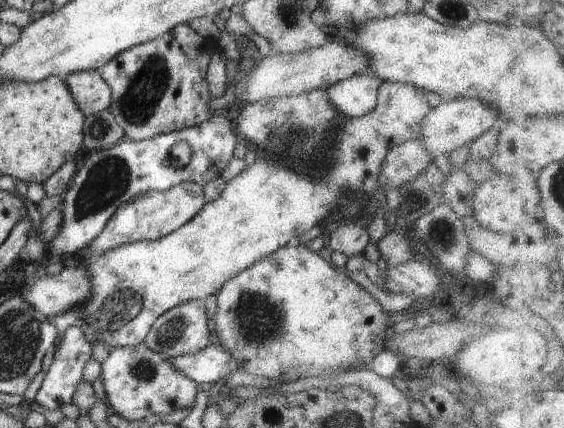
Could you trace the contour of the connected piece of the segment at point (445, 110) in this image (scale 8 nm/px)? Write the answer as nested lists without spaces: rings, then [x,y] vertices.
[[[459,97],[452,101],[442,101],[432,108],[423,119],[419,142],[431,155],[431,162],[435,156],[442,153],[450,153],[464,143],[470,142],[481,136],[491,127],[499,126],[499,117],[496,118],[496,110],[492,110],[486,102],[478,98]]]

